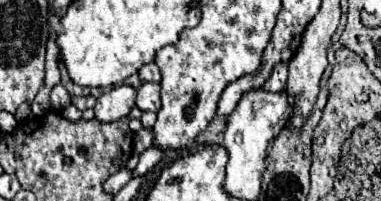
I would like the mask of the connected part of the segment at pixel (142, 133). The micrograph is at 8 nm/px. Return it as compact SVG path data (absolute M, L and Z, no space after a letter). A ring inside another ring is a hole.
M140 129L140 131L134 135L134 143L132 143L134 153L140 155L140 153L144 153L150 145L152 145L152 131L150 131L150 129Z

